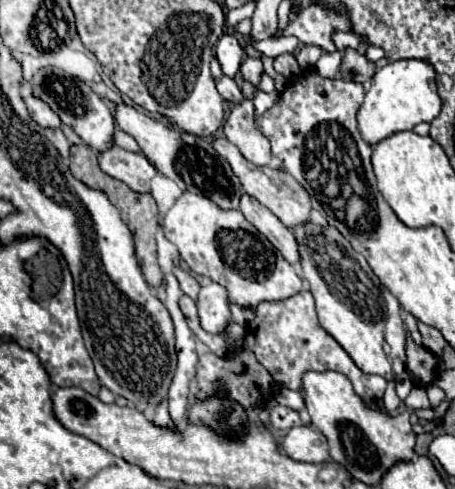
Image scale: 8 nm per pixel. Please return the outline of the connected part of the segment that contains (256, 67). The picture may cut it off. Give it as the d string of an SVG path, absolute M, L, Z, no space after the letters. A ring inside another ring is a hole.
M247 57L245 63L241 63L241 77L251 81L253 85L259 85L259 77L261 77L261 61L259 59L253 59L253 57Z

